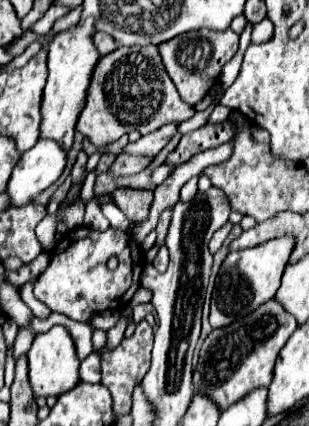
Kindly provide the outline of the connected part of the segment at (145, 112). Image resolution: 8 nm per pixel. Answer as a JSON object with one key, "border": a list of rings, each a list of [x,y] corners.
{"border":[[[121,46],[99,60],[77,130],[97,148],[105,148],[133,130],[139,130],[141,136],[145,136],[167,122],[189,120],[193,114],[195,108],[181,100],[175,84],[165,72],[157,46]]]}

